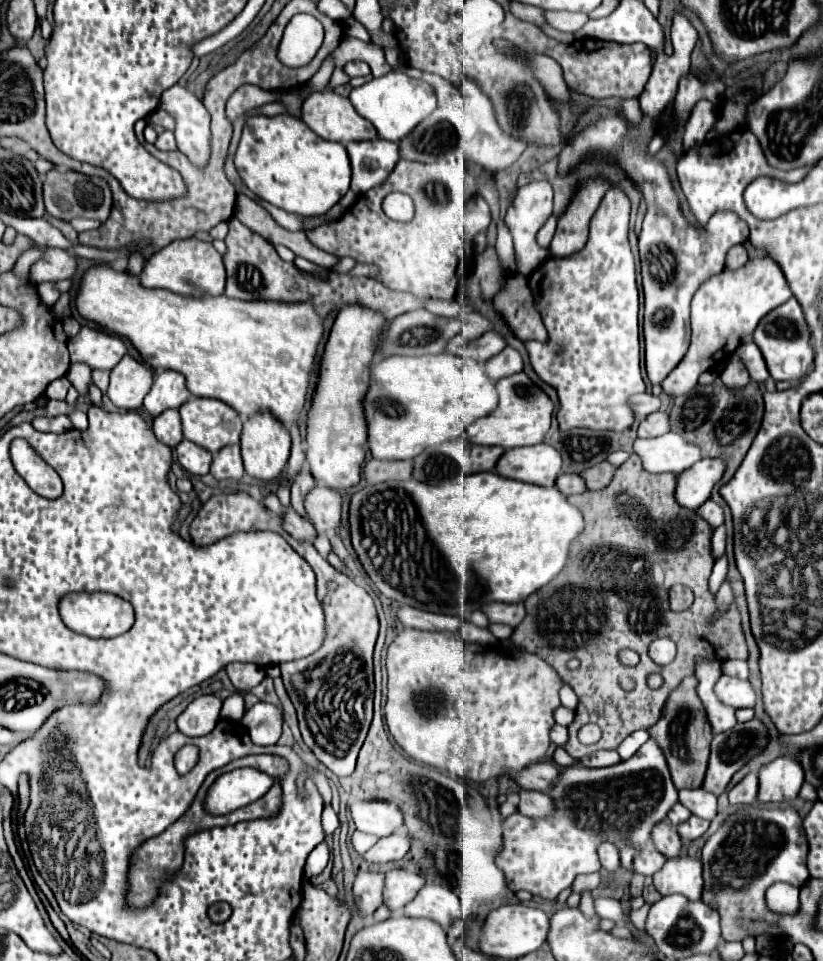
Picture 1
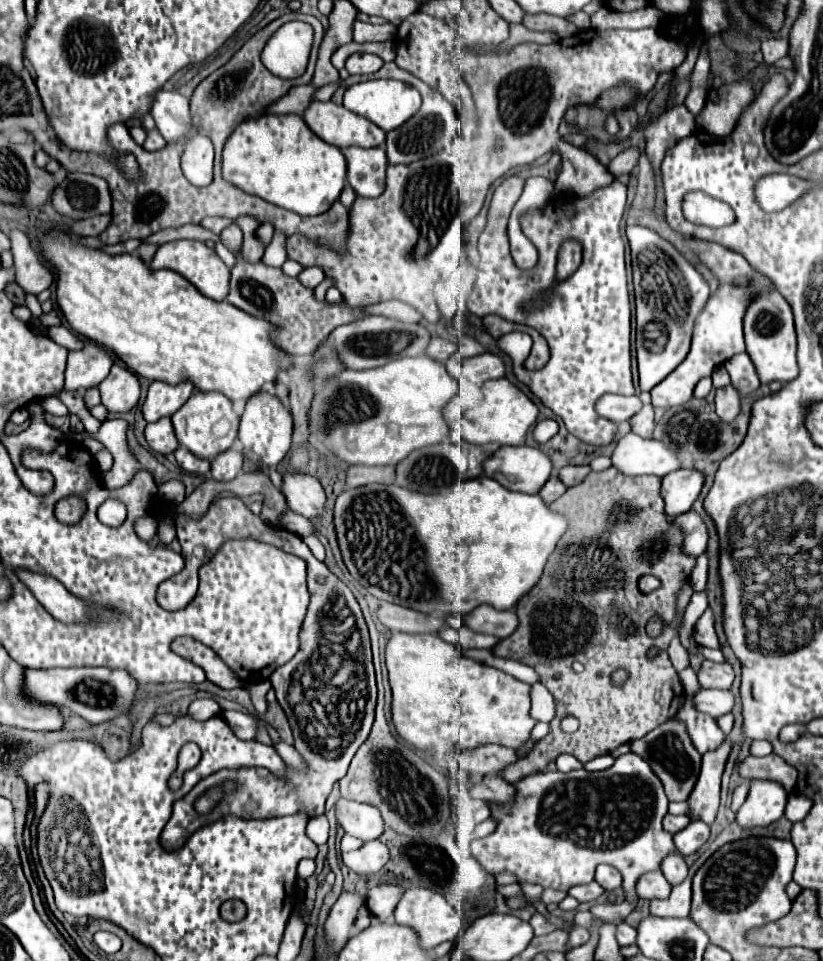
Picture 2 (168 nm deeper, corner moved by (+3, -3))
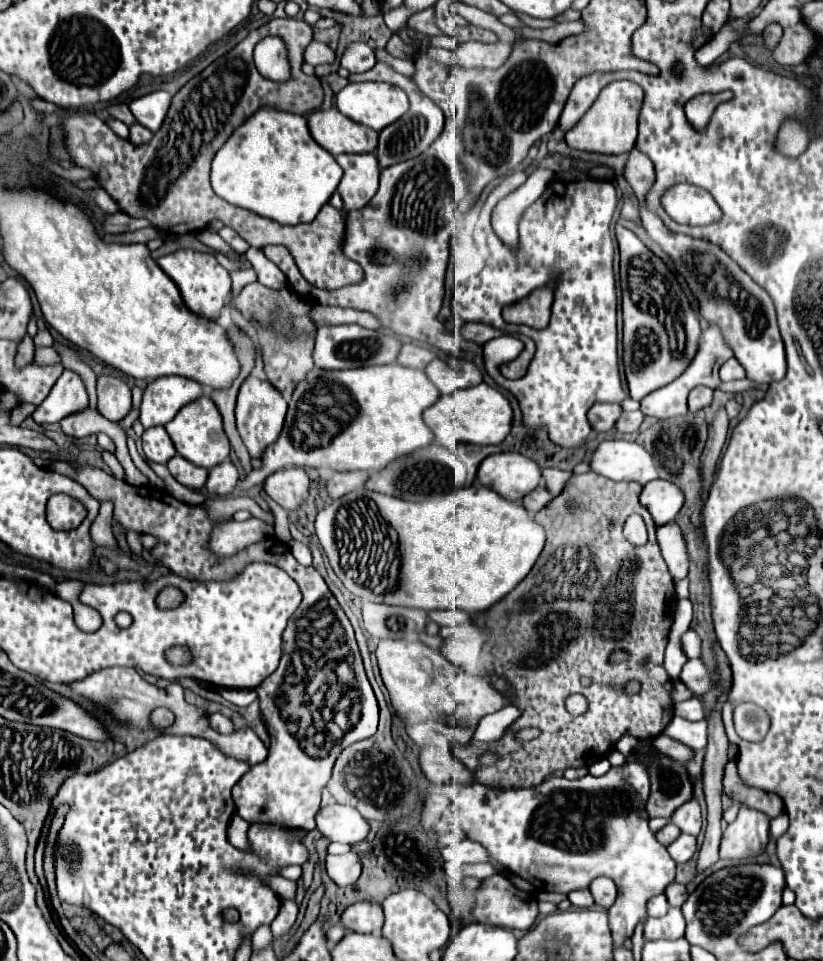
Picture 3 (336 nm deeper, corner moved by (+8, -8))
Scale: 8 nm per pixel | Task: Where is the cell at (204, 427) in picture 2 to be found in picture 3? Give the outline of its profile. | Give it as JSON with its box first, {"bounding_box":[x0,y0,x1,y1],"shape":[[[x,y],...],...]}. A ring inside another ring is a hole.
{"bounding_box":[166,396,230,468],"shape":[[[200,396],[198,400],[186,404],[178,414],[176,418],[172,418],[166,426],[166,432],[168,436],[172,438],[174,446],[176,446],[176,452],[190,460],[192,464],[196,466],[202,466],[202,468],[214,468],[216,464],[228,460],[228,454],[230,454],[230,442],[224,434],[224,428],[222,428],[222,416],[216,408],[216,404],[208,398],[208,396]]]}

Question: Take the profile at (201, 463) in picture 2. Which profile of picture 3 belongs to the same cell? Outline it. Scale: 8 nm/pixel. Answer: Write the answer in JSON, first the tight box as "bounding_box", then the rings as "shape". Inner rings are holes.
{"bounding_box":[166,456,208,490],"shape":[[[182,456],[170,458],[166,466],[168,466],[172,478],[176,478],[176,480],[178,480],[180,484],[184,484],[186,488],[192,488],[192,490],[204,488],[206,478],[208,478],[208,470],[206,470],[206,468],[194,466],[192,462],[188,462],[188,460],[182,458]]]}

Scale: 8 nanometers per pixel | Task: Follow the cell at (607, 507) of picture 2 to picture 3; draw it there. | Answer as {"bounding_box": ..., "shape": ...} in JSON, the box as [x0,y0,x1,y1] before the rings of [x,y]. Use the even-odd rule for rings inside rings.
{"bounding_box":[454,472,676,790],"shape":[[[596,472],[572,474],[572,478],[566,482],[562,494],[558,494],[556,498],[552,498],[552,502],[548,502],[542,510],[536,512],[534,520],[536,520],[538,524],[542,524],[544,530],[546,530],[546,546],[544,546],[540,558],[536,560],[536,564],[534,564],[534,568],[530,570],[530,574],[528,574],[510,594],[506,594],[500,602],[496,602],[494,606],[490,606],[490,608],[482,614],[482,622],[484,622],[482,628],[484,628],[484,632],[488,634],[488,644],[486,644],[486,648],[488,648],[488,656],[486,656],[488,674],[494,674],[494,676],[498,676],[498,678],[504,676],[504,680],[506,680],[506,682],[510,684],[510,688],[512,688],[512,696],[506,696],[506,698],[508,698],[508,700],[512,702],[512,706],[516,706],[522,714],[520,714],[520,718],[518,718],[516,722],[512,722],[512,724],[508,726],[508,730],[504,732],[504,736],[502,736],[500,740],[496,740],[496,742],[484,744],[484,742],[472,740],[470,746],[454,746],[454,756],[474,774],[474,778],[476,778],[478,784],[484,784],[484,786],[490,786],[490,788],[496,786],[496,788],[502,788],[502,790],[504,790],[504,788],[508,790],[508,788],[530,788],[530,786],[538,786],[546,776],[550,776],[550,774],[556,772],[556,770],[578,768],[578,766],[590,766],[590,764],[594,764],[596,760],[604,758],[604,756],[608,754],[610,746],[614,746],[614,744],[618,742],[618,738],[620,738],[624,732],[630,732],[630,734],[636,736],[636,738],[652,738],[652,736],[658,736],[658,734],[666,728],[666,724],[670,722],[672,712],[674,712],[674,706],[672,706],[672,702],[670,702],[672,680],[668,678],[668,674],[666,674],[666,670],[664,670],[664,666],[662,666],[664,652],[660,652],[660,650],[664,650],[664,648],[666,648],[666,642],[668,642],[668,628],[664,628],[662,622],[666,620],[668,626],[670,626],[670,616],[672,616],[672,610],[674,610],[674,604],[676,604],[676,592],[674,592],[674,580],[672,580],[672,576],[670,576],[670,572],[668,572],[666,562],[662,560],[662,554],[660,554],[660,548],[658,548],[658,542],[656,542],[656,526],[654,526],[654,520],[652,520],[652,516],[648,514],[648,510],[642,508],[640,502],[638,502],[638,494],[640,494],[640,492],[642,492],[642,486],[640,486],[638,482],[614,482],[614,480],[608,480],[608,478],[604,478],[604,476],[596,474]],[[630,514],[640,514],[640,516],[644,518],[646,528],[648,528],[648,544],[642,546],[642,548],[632,546],[632,544],[630,544],[628,540],[624,540],[624,536],[622,536],[622,526],[624,526],[624,522],[626,522],[626,518],[628,518]],[[618,648],[630,652],[630,660],[626,660],[626,662],[622,662],[622,664],[618,664],[618,666],[612,666],[612,664],[610,664],[610,654],[612,654],[614,650],[618,650]],[[642,660],[648,660],[646,666],[640,666]],[[582,676],[588,676],[588,678],[592,680],[592,684],[590,684],[590,686],[580,686],[580,678],[582,678]],[[630,680],[638,680],[638,682],[642,684],[642,690],[640,690],[636,696],[624,694],[624,682],[630,682]],[[570,694],[584,694],[584,696],[586,696],[586,700],[588,700],[588,704],[590,704],[590,708],[588,708],[586,714],[582,714],[582,716],[572,716],[572,714],[566,712],[564,700],[566,700],[566,696],[570,696]],[[524,726],[536,726],[536,728],[540,728],[540,736],[534,738],[534,740],[530,740],[530,742],[516,742],[514,734],[516,734],[516,730],[520,730],[520,728],[524,728]],[[486,750],[498,752],[498,754],[500,754],[500,760],[498,760],[494,766],[486,766],[486,768],[484,768],[484,766],[478,764],[478,758],[480,758],[480,754],[484,754]],[[514,764],[516,764],[516,768],[514,768]],[[522,768],[524,768],[524,770],[522,770]]]}

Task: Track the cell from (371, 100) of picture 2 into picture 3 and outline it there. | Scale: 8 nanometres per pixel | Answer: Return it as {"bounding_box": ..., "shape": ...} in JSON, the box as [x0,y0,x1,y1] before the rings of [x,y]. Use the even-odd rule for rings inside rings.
{"bounding_box":[336,82,408,132],"shape":[[[356,82],[336,94],[336,108],[358,124],[380,132],[408,110],[408,96],[386,82]]]}

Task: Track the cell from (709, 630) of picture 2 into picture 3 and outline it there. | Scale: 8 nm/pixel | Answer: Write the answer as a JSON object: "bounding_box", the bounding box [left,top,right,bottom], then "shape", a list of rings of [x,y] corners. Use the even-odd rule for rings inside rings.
{"bounding_box":[682,630,700,658],"shape":[[[688,630],[684,636],[682,636],[682,650],[688,658],[700,658],[700,638],[694,630]]]}

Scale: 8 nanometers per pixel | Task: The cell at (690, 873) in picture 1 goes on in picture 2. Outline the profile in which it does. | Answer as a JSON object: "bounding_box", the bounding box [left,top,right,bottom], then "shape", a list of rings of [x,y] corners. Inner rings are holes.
{"bounding_box":[651,877,691,917],"shape":[[[687,877],[683,883],[671,889],[667,899],[651,901],[651,915],[657,917],[687,917],[691,909],[691,879]]]}

